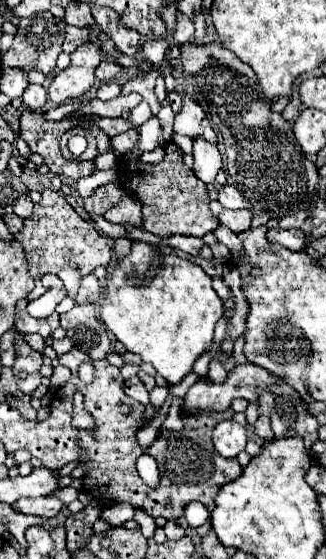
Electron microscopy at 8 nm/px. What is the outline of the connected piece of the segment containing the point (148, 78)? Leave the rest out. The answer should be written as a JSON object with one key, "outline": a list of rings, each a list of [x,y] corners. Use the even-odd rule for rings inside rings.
{"outline":[[[151,71],[141,75],[141,77],[137,77],[137,79],[133,79],[133,81],[127,81],[123,85],[123,95],[139,93],[147,101],[153,115],[157,115],[159,109],[161,109],[161,101],[155,95],[155,82],[159,75],[158,71]]]}

